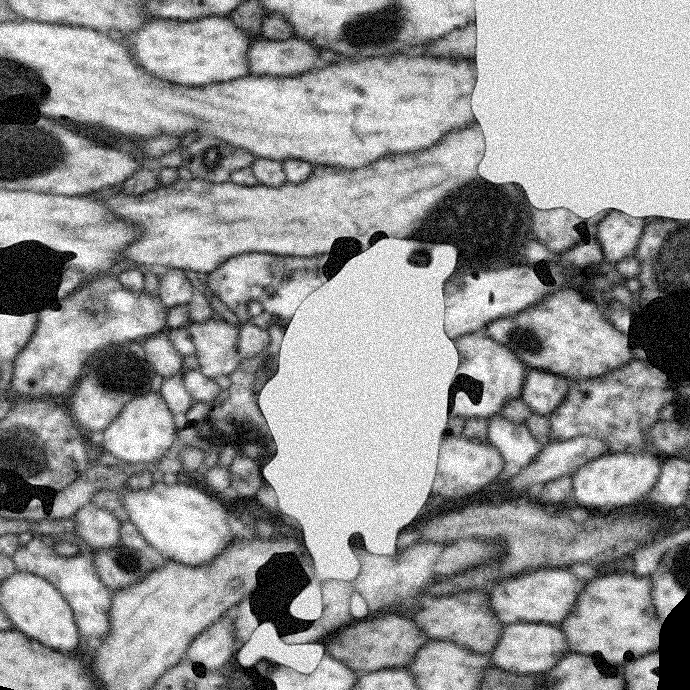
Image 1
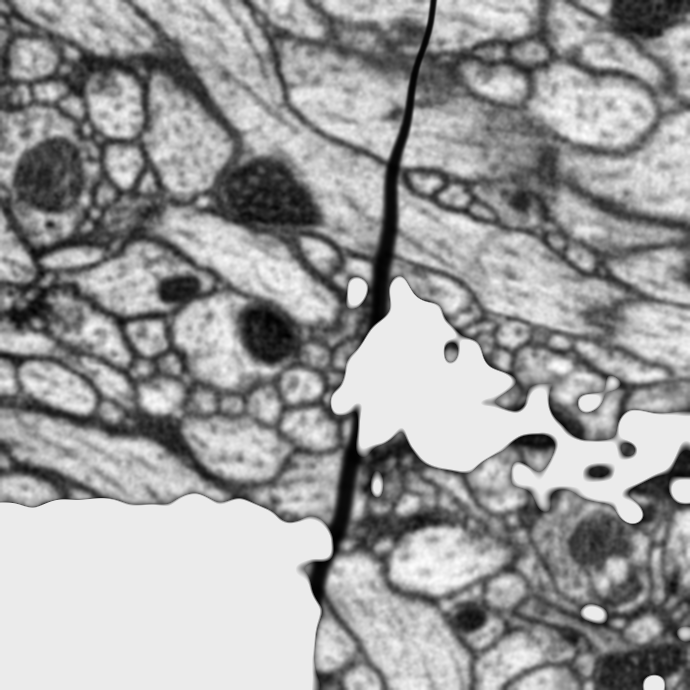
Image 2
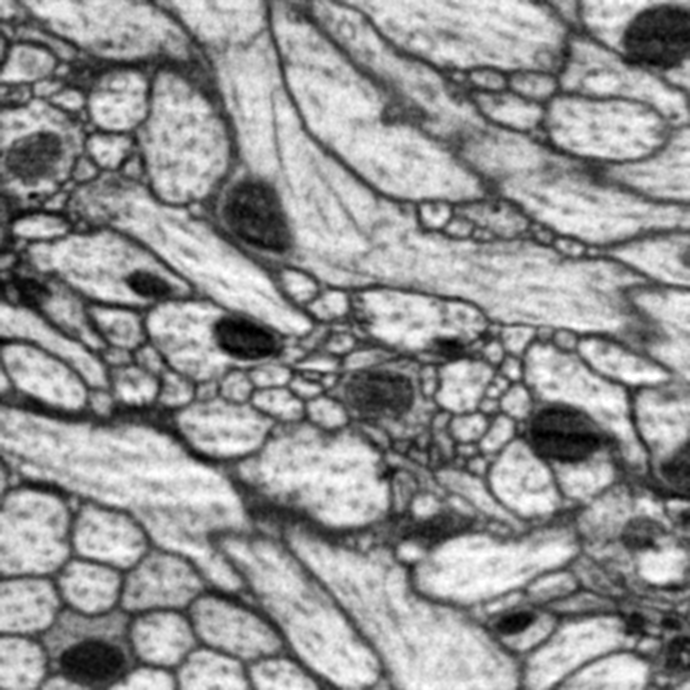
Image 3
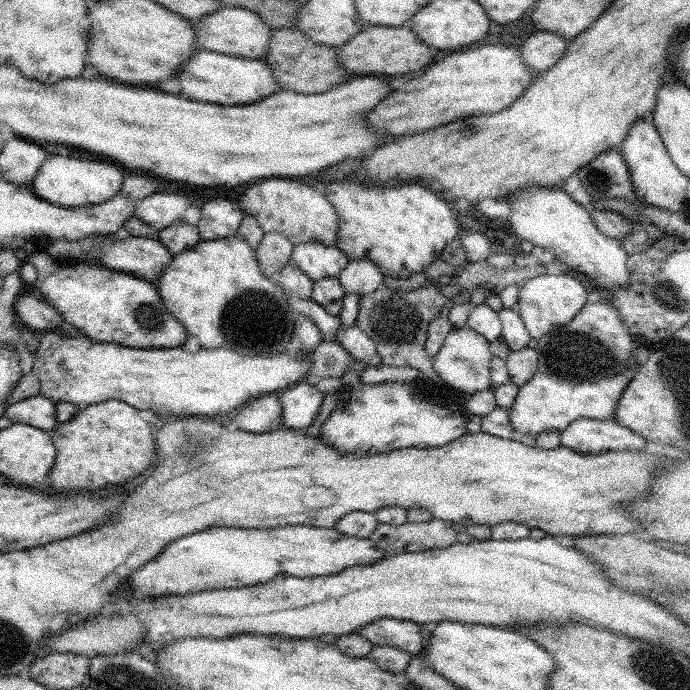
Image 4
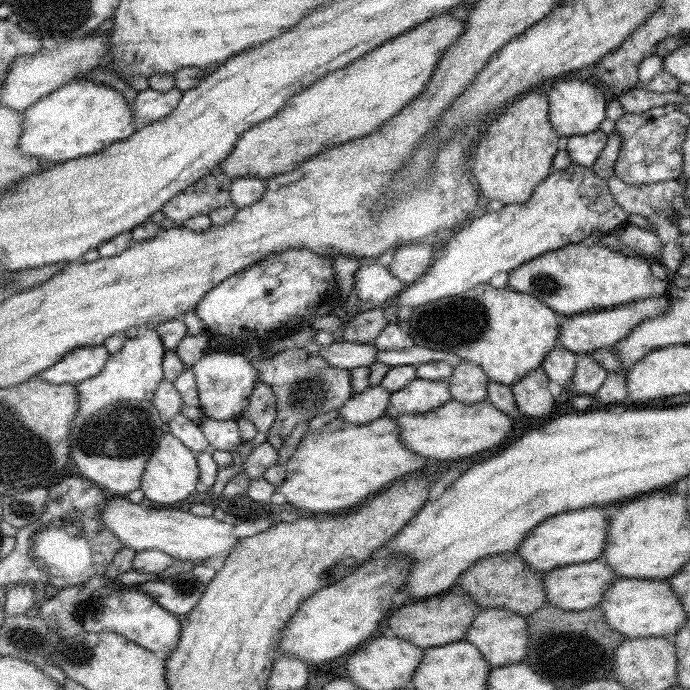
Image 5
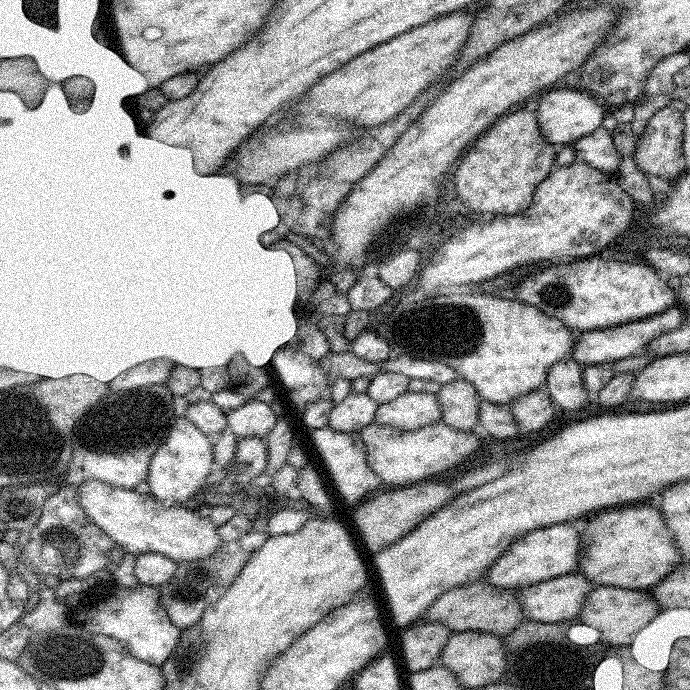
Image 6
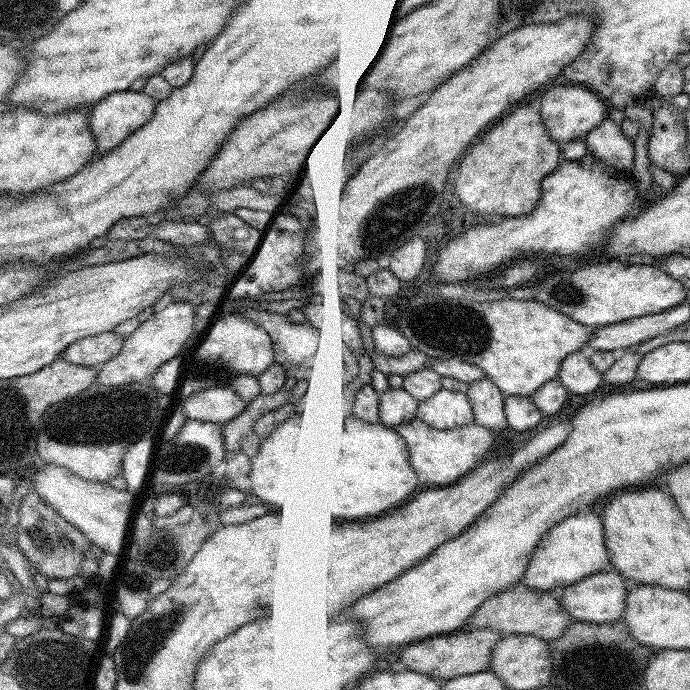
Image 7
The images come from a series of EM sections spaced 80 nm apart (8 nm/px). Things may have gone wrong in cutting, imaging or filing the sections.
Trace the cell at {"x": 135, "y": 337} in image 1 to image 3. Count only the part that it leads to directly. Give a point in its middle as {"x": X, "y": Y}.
{"x": 549, "y": 375}

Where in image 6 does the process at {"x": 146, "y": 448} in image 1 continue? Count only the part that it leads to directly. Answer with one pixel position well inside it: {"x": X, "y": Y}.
{"x": 181, "y": 465}

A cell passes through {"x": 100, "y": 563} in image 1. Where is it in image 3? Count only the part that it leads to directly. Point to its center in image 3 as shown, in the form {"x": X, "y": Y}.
{"x": 525, "y": 628}

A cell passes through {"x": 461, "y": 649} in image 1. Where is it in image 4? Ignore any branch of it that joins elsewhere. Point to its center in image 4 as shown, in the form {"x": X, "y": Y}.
{"x": 330, "y": 17}

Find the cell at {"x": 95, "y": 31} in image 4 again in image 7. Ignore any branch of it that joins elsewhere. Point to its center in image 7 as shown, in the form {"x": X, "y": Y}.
{"x": 654, "y": 540}

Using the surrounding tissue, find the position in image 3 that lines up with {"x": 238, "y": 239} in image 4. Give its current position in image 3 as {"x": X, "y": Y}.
{"x": 193, "y": 383}

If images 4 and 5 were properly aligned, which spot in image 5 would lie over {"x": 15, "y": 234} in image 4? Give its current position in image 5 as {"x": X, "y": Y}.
{"x": 689, "y": 300}

